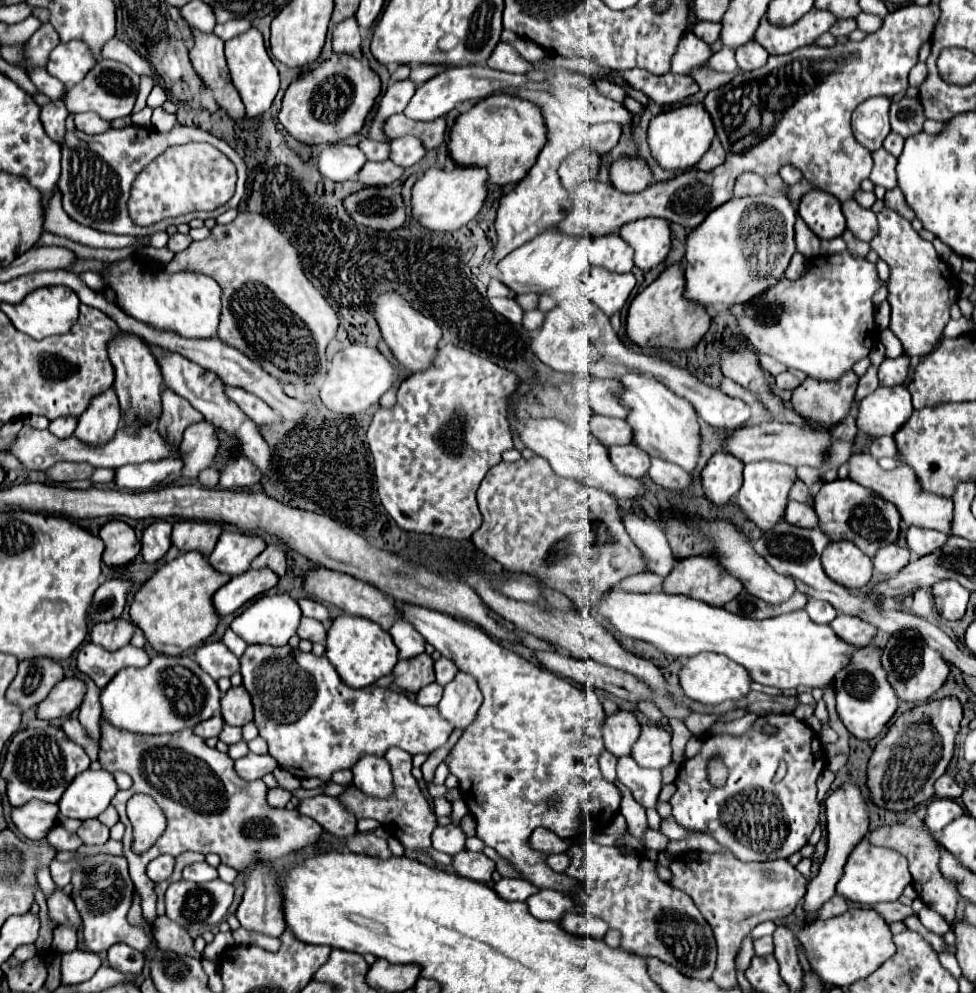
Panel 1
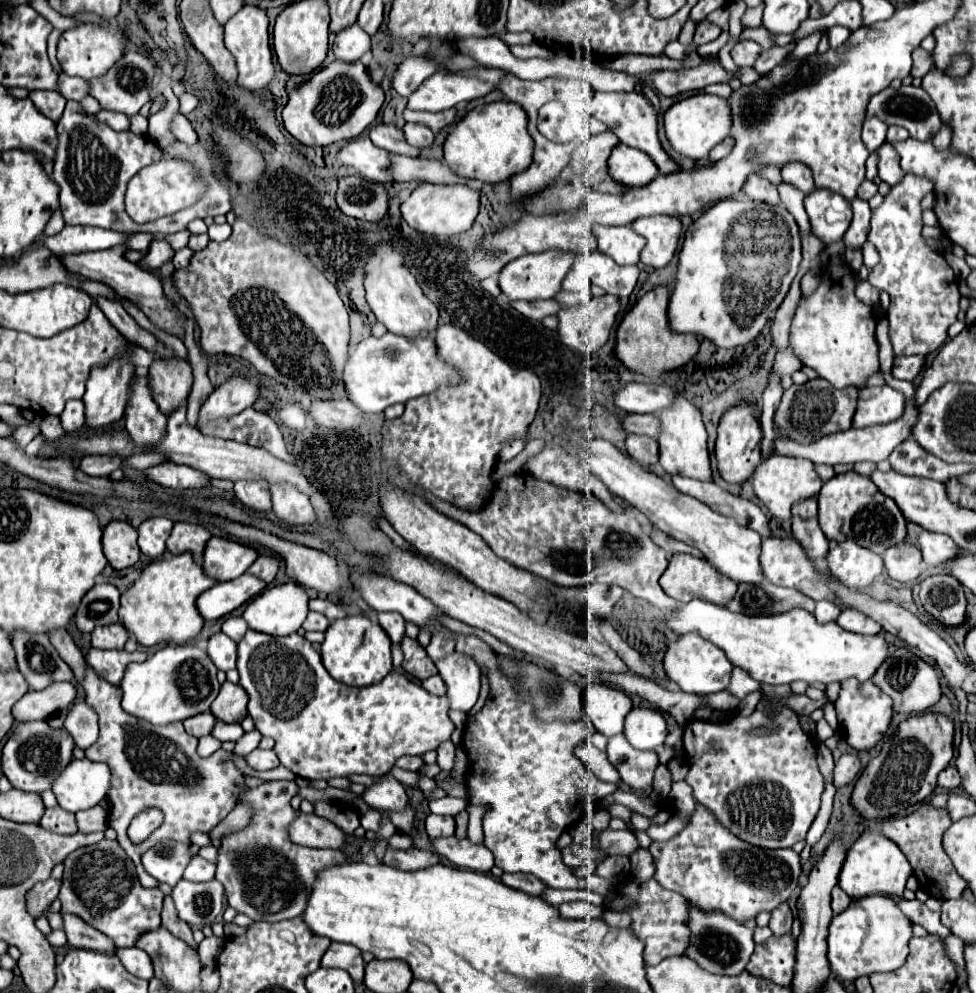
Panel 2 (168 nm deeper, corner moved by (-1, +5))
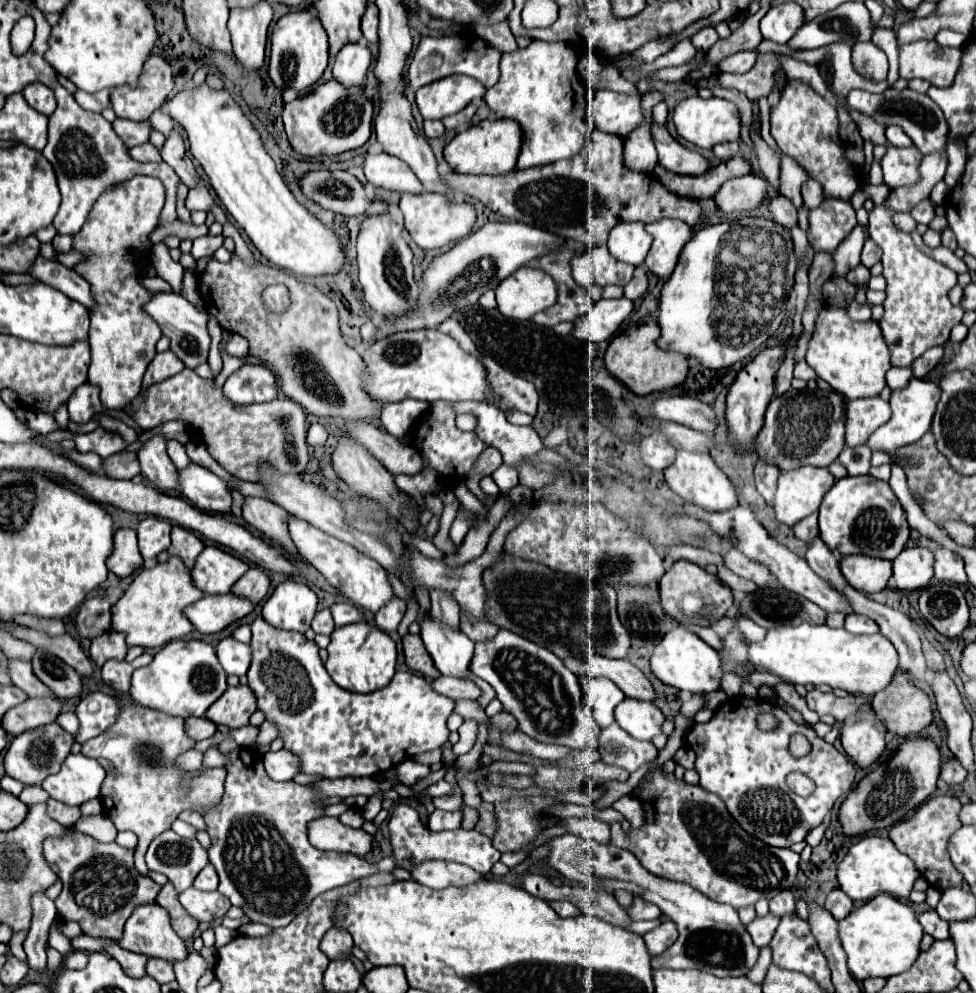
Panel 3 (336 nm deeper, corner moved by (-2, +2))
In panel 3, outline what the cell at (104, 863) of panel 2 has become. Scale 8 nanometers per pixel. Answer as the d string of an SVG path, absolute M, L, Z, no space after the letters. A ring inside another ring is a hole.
M70 832L66 838L46 840L44 856L64 884L56 898L58 916L62 920L78 922L84 934L94 938L122 940L124 924L134 908L152 904L160 892L160 886L152 878L140 876L134 868L134 850L122 848L116 842L102 844L86 834Z

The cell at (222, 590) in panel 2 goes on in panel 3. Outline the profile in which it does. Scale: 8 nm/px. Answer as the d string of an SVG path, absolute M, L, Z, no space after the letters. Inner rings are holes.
M228 592L224 596L206 594L200 600L196 600L194 604L190 604L184 612L186 612L186 618L194 624L198 632L216 634L222 628L226 628L228 624L236 622L238 618L244 618L252 610L254 610L252 600Z

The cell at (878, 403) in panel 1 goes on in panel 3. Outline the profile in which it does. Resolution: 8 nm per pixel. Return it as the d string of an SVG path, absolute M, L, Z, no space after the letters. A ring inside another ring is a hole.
M880 396L858 398L846 402L846 444L860 446L870 434L886 424L892 416L892 408Z

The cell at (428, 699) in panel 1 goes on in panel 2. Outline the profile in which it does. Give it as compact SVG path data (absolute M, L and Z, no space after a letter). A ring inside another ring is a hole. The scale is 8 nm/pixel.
M433 675L433 677L425 679L425 681L423 681L423 687L425 687L429 693L433 693L433 695L445 695L445 693L447 693L447 687L445 687L441 675Z

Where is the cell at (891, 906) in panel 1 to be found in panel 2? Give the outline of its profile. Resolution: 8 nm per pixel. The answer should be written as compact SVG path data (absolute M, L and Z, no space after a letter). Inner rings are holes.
M901 899L901 901L899 901L899 909L901 909L913 923L925 927L925 929L927 929L929 933L933 933L933 935L939 935L939 937L951 935L951 931L941 923L939 913L927 909L925 903L921 903L921 901L917 901L917 899L915 899L915 901L905 901L905 899Z

